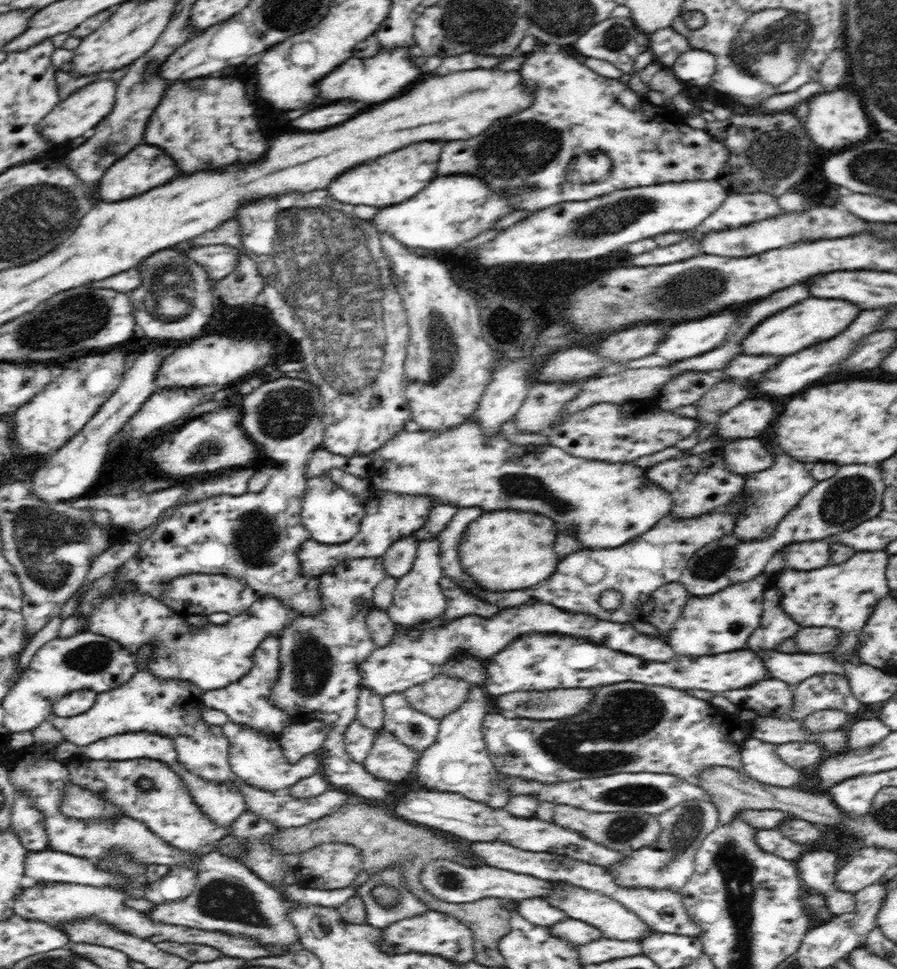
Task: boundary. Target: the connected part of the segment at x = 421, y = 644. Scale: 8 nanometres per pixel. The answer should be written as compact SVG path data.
M532 602L524 605L502 608L500 614L486 618L476 615L462 616L456 620L450 620L446 625L437 628L417 630L406 628L396 631L393 639L382 648L373 650L368 658L359 665L361 686L374 690L380 696L388 696L398 692L404 692L416 684L422 684L434 676L441 674L441 668L454 660L456 656L469 654L478 660L488 661L494 654L504 650L512 640L524 636L524 634L566 634L576 638L586 638L590 642L608 646L612 650L628 652L634 656L648 661L664 662L676 658L676 652L669 644L664 644L658 635L652 632L652 636L644 636L636 632L632 624L616 624L606 620L596 620L594 616L584 614L572 614L564 612L560 608L554 608L550 604Z

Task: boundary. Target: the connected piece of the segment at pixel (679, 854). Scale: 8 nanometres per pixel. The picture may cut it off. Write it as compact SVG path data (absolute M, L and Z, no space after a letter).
M686 800L657 815L661 833L654 844L626 854L622 860L607 867L616 884L626 888L665 888L679 892L695 871L697 848L705 836L719 826L719 814L712 802Z

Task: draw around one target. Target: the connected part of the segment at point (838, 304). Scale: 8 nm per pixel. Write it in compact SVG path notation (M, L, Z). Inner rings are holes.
M808 298L802 300L800 304L794 304L774 316L768 316L754 328L752 334L747 334L741 342L740 355L748 354L758 356L765 354L768 356L790 356L804 348L810 348L816 342L830 340L844 332L848 324L854 322L854 318L860 314L860 310L842 300L820 300L820 298Z

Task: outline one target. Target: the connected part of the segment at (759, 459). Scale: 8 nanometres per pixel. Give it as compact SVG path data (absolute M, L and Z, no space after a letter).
M758 438L734 439L722 447L722 455L725 468L745 480L746 476L768 470L774 464L774 456L764 448L762 440Z

